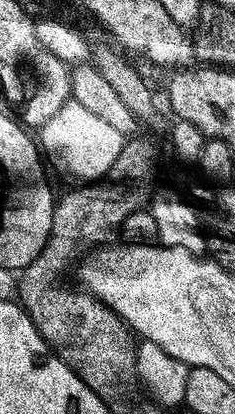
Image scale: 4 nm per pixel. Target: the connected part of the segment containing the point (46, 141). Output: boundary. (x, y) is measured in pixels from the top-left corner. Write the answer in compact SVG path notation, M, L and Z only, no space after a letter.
M75 104L64 107L55 118L48 120L48 124L41 127L40 134L41 149L47 155L52 154L72 177L82 178L78 180L86 184L105 178L112 164L116 164L124 145L120 133L107 121L100 120L95 113Z

